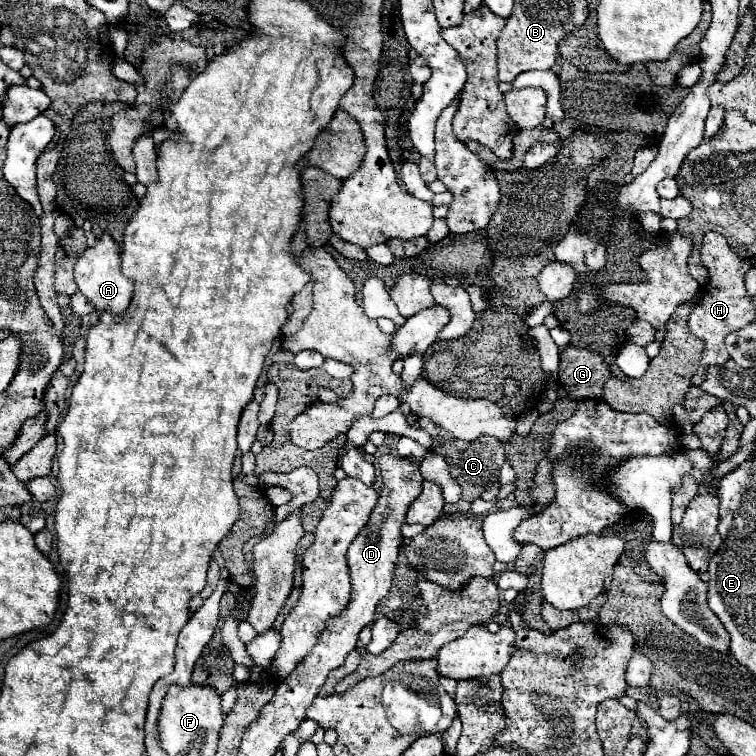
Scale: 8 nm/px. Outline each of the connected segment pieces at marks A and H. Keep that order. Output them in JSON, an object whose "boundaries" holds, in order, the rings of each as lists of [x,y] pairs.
{"boundaries":[[[[103,235],[101,239],[97,239],[95,247],[87,247],[75,265],[75,283],[79,291],[93,305],[97,315],[109,311],[115,317],[115,321],[123,319],[123,311],[127,311],[133,295],[133,283],[121,273],[119,267],[121,267],[119,249],[109,235]]],[[[709,231],[703,241],[701,241],[701,263],[707,269],[707,283],[701,287],[699,291],[699,303],[691,309],[689,315],[689,331],[693,335],[697,335],[699,339],[705,341],[705,353],[701,359],[701,367],[699,371],[693,375],[693,385],[699,385],[705,379],[705,367],[711,363],[725,363],[729,359],[729,353],[725,349],[725,335],[729,335],[731,331],[737,331],[745,325],[749,325],[755,319],[755,305],[751,303],[745,285],[743,285],[743,275],[745,271],[751,267],[749,261],[743,261],[739,255],[735,255],[731,251],[731,247],[727,245],[727,239],[719,233]]]]}

